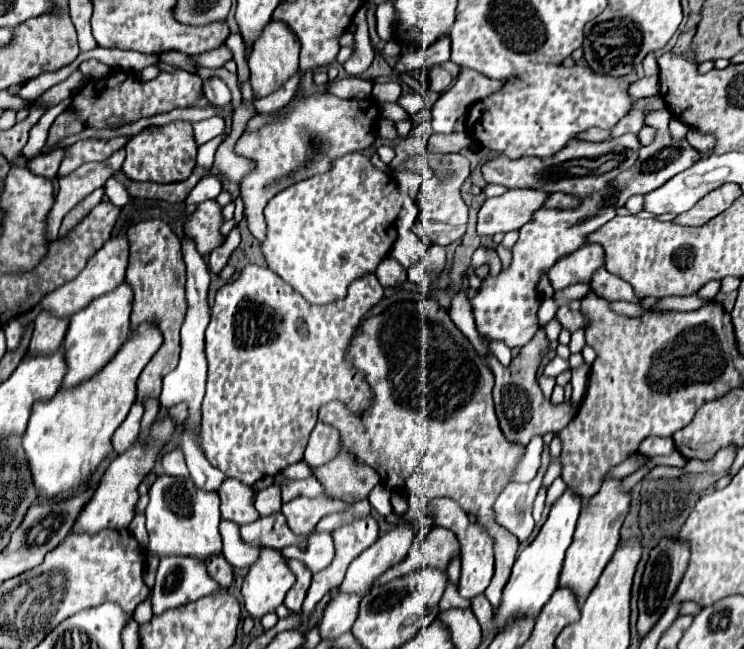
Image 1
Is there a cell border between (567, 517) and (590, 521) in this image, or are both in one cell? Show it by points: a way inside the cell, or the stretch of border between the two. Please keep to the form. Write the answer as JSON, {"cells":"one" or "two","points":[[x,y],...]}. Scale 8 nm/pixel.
{"cells":"two","points":[[560,587],[560,573],[563,569],[564,559],[569,546],[572,544],[577,520],[580,518],[585,502]]}

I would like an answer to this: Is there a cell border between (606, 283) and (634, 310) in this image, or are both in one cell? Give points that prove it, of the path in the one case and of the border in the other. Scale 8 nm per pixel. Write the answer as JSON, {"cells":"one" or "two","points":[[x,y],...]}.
{"cells":"two","points":[[610,303],[616,301],[625,301],[639,305]]}

